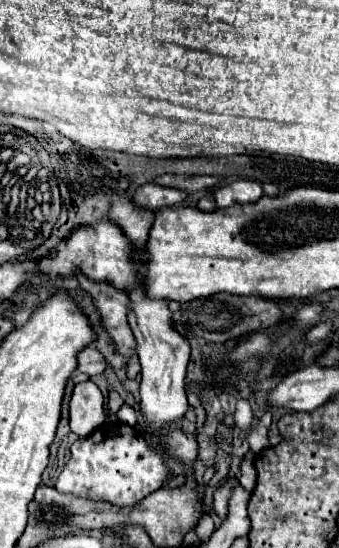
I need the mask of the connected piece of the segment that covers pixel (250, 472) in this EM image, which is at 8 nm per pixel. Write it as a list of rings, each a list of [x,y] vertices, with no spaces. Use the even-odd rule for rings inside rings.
[[[243,460],[240,471],[239,483],[248,492],[253,491],[257,480],[257,472],[253,460]]]

